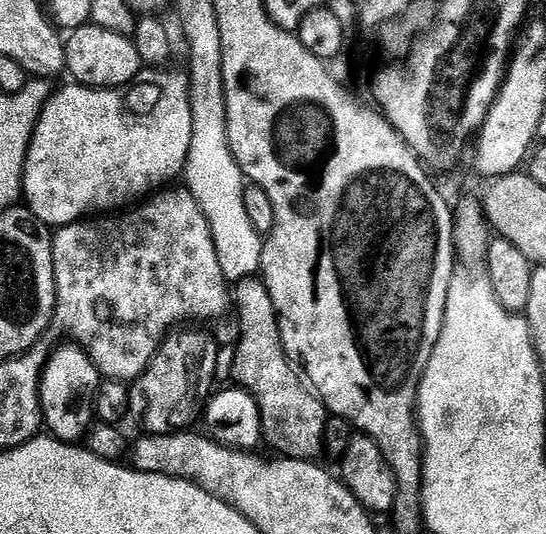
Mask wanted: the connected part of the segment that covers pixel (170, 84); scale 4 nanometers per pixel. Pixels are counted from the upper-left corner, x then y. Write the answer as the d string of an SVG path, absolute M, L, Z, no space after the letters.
M165 73L161 82L144 81L124 91L88 89L86 85L68 83L50 96L25 156L23 182L24 204L44 225L72 225L94 215L109 215L124 210L184 174L191 150L193 126L188 80L182 74L180 77L177 73Z

